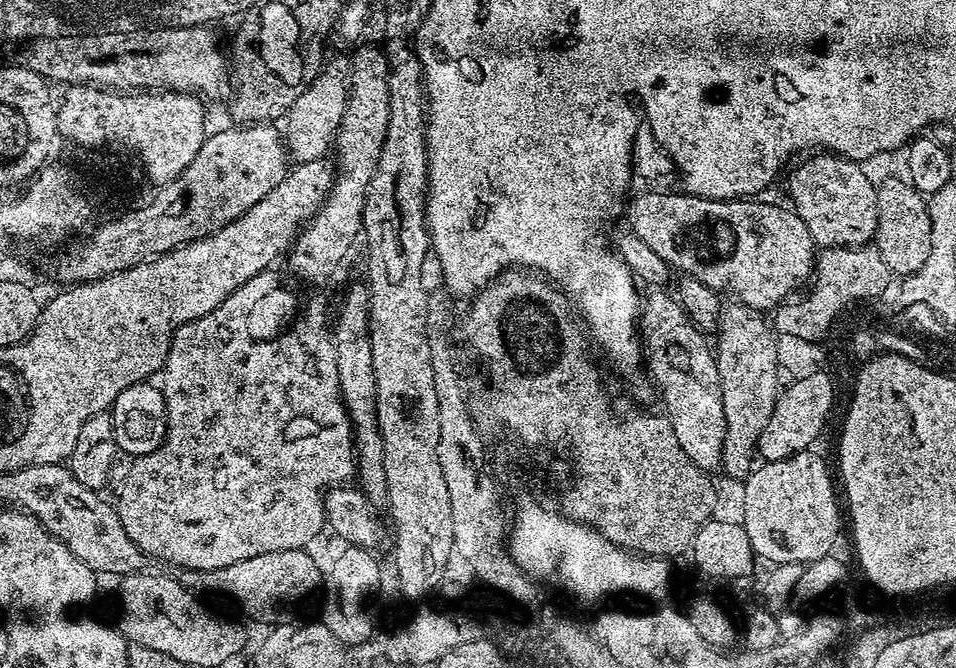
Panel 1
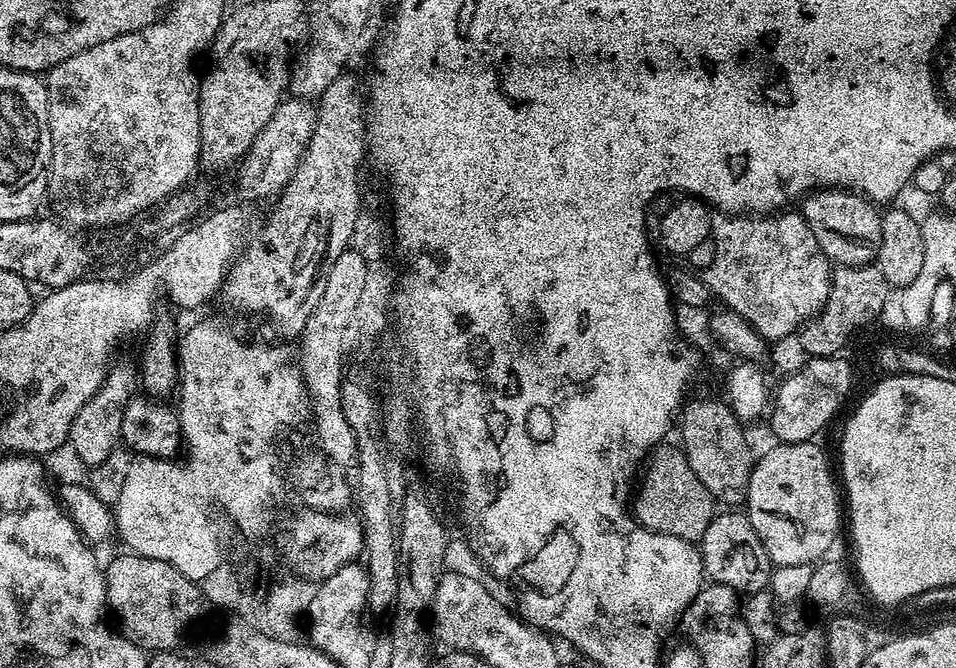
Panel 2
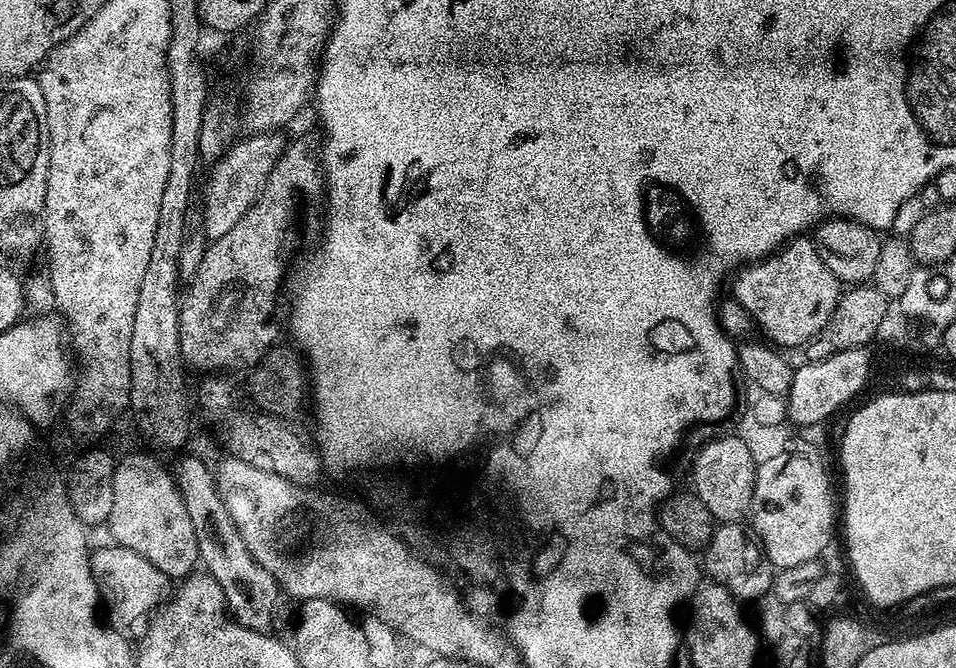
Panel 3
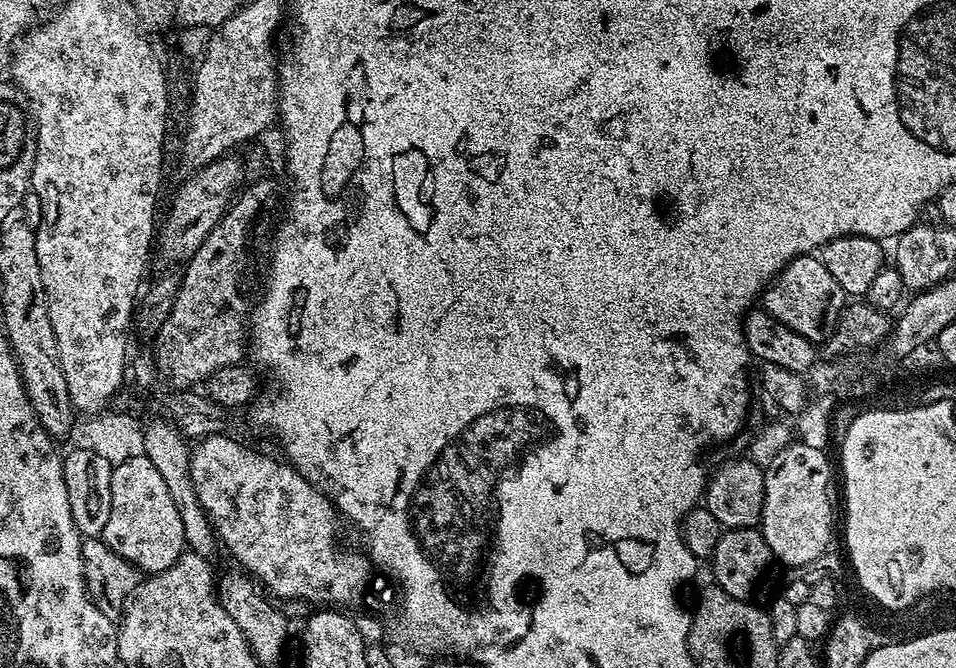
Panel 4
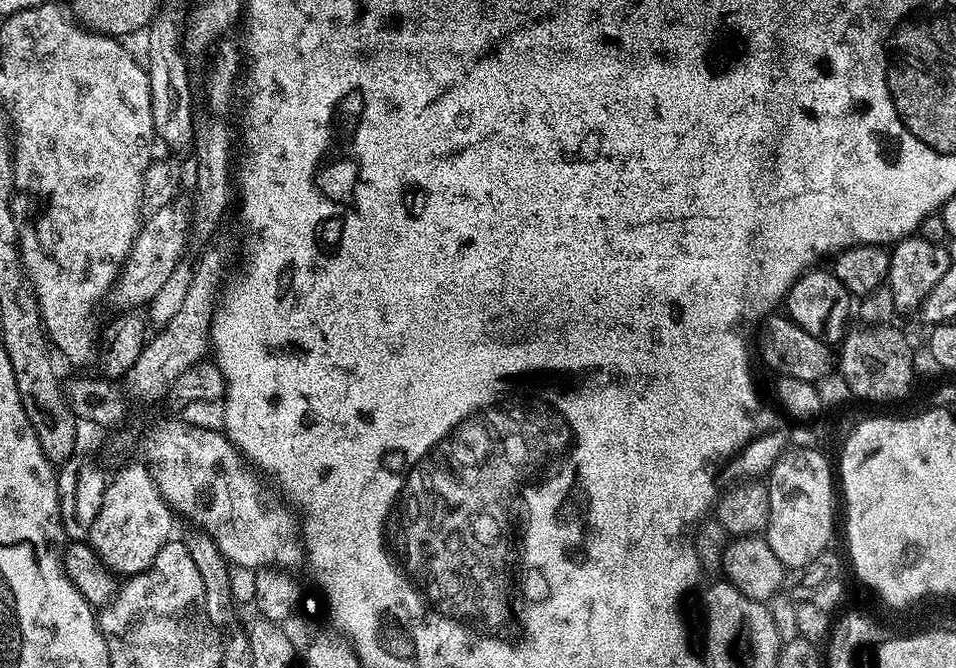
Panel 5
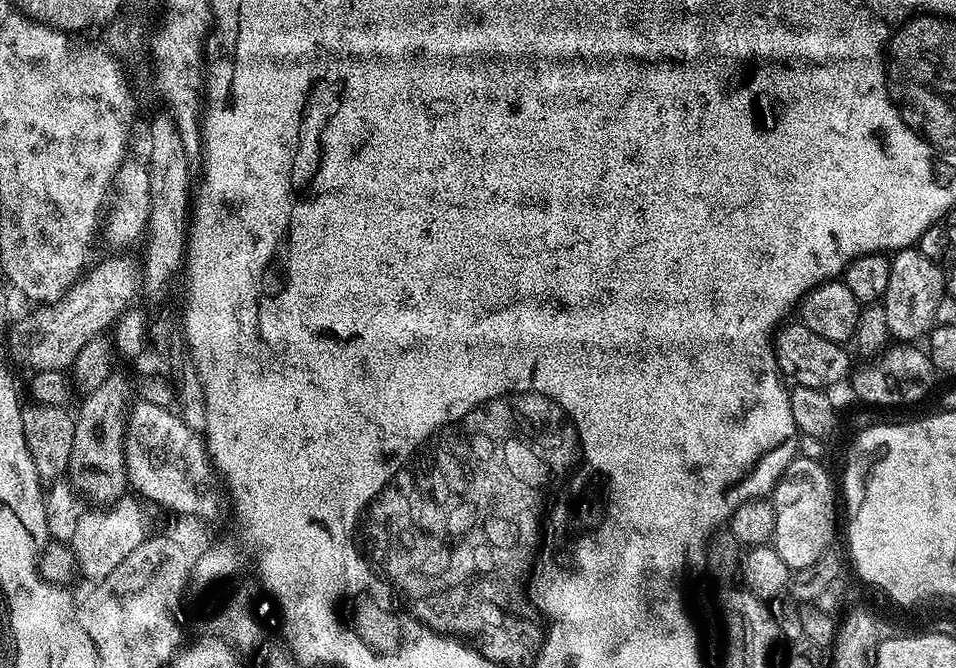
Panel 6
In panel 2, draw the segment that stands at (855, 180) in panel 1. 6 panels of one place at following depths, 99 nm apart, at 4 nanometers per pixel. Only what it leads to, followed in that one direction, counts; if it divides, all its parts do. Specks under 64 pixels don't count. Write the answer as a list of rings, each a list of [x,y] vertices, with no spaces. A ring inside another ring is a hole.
[[[821,188],[809,192],[802,201],[802,207],[802,215],[815,241],[833,265],[861,268],[875,261],[882,246],[882,212],[867,196],[855,190]]]

